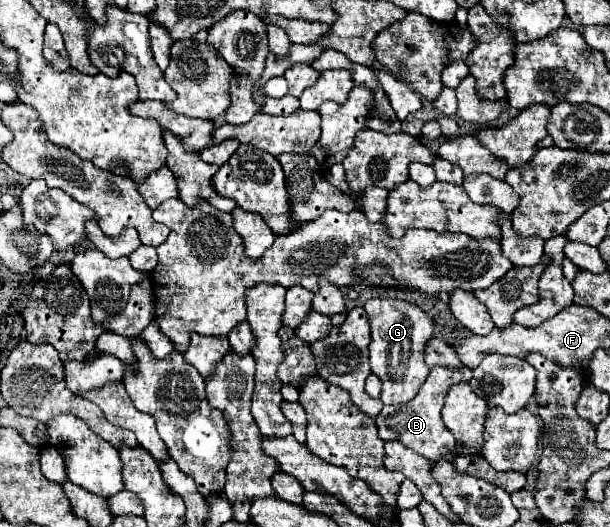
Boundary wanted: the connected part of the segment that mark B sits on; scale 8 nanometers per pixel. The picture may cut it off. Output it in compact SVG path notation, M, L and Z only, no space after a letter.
M441 366L431 368L427 380L423 382L419 394L407 402L407 404L395 404L395 406L383 406L383 410L377 416L377 428L379 428L379 438L381 440L397 440L401 444L405 444L407 448L411 448L413 452L429 458L431 462L439 462L439 460L447 460L453 462L457 452L455 452L455 440L451 436L451 432L445 428L445 424L441 422L441 408L443 408L443 398L447 394L447 390L457 384L457 382L465 382L471 380L471 370L463 368L463 370L447 370Z

